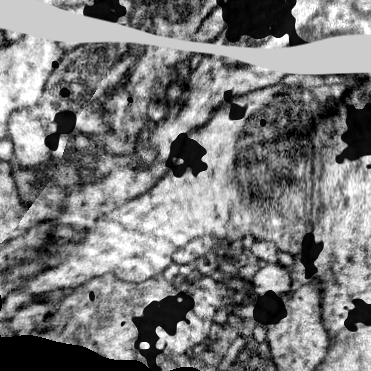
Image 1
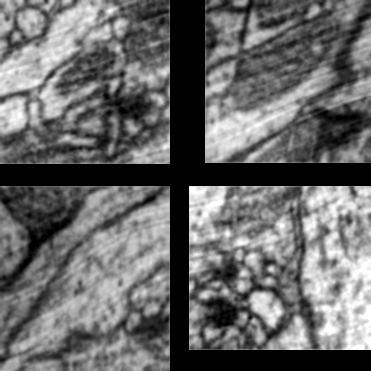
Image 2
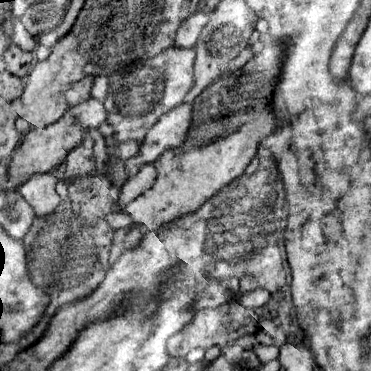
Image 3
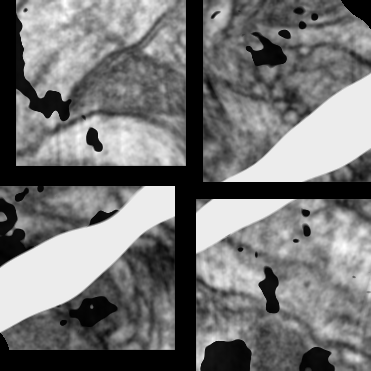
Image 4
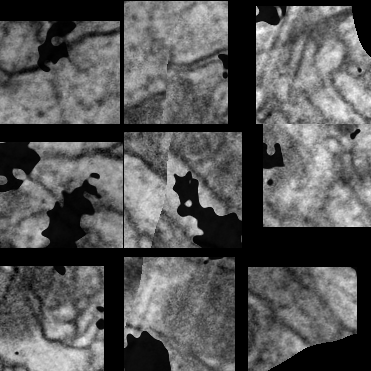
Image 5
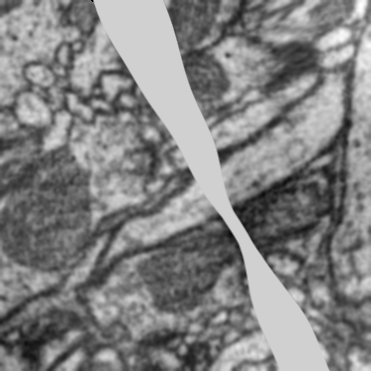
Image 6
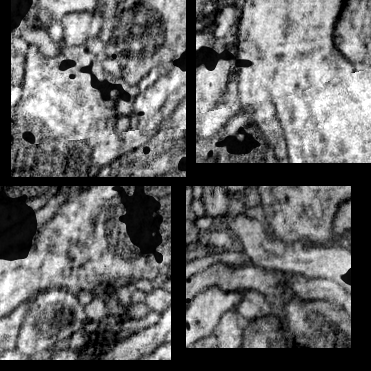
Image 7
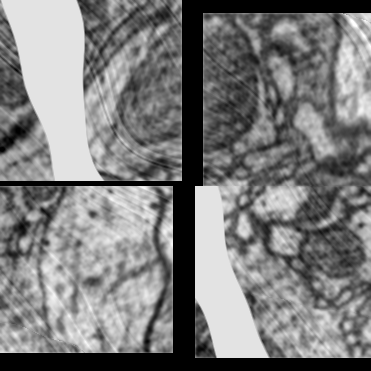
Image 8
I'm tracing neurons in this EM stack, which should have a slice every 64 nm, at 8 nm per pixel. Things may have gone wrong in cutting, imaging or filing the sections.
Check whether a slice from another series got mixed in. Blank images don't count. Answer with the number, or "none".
none

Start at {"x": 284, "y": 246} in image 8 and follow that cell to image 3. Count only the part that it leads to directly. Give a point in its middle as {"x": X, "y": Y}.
{"x": 80, "y": 92}

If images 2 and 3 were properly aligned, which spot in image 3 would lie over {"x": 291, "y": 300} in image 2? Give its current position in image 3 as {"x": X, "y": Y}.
{"x": 287, "y": 323}

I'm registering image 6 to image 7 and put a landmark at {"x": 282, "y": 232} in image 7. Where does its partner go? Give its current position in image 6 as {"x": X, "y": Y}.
{"x": 351, "y": 287}

